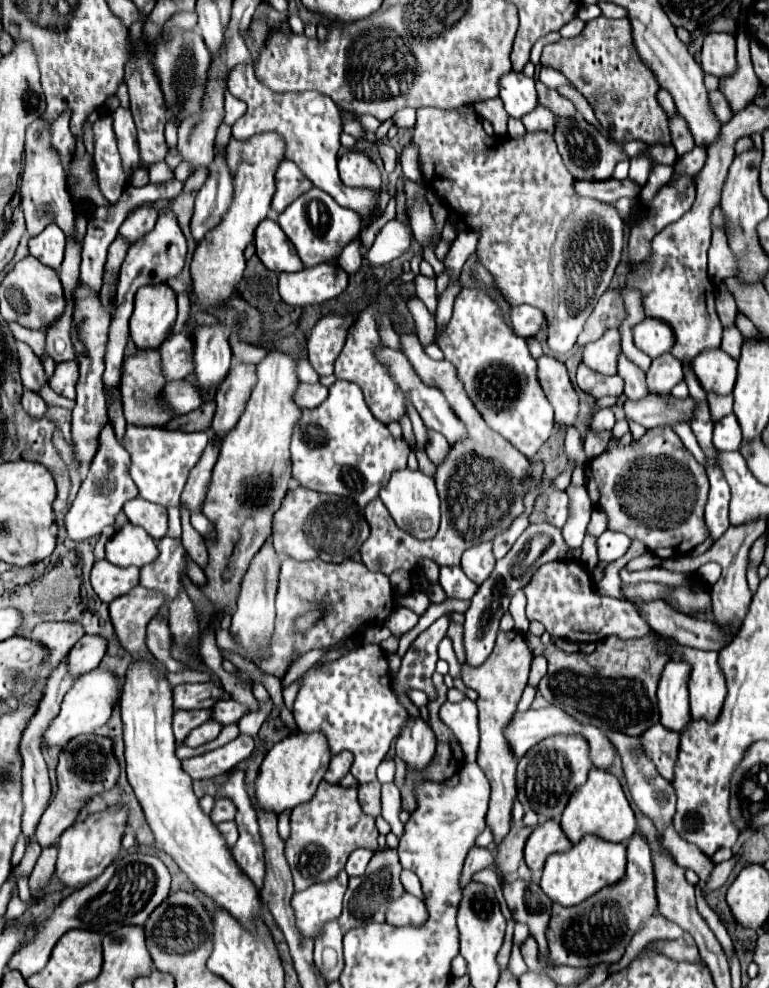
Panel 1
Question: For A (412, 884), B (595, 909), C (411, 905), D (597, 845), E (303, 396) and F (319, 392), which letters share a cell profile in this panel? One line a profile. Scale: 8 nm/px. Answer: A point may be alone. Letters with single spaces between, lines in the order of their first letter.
A
B
C
D
E F

